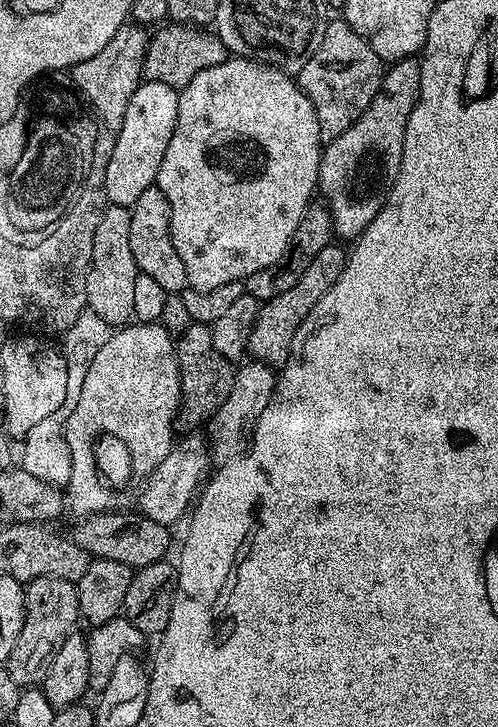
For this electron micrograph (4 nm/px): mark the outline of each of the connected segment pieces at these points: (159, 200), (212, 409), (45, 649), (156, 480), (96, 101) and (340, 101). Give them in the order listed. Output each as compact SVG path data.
M158 187L147 188L130 206L130 250L134 254L137 269L143 275L154 278L158 286L168 293L181 293L188 287L186 266L182 266L182 258L178 258L178 250L174 250L172 241L172 211L166 194Z
M191 323L186 331L176 340L176 361L180 371L180 406L179 423L184 423L188 430L196 430L200 423L211 421L212 415L226 402L230 386L234 386L236 368L218 350L214 350L214 338L211 327L207 324Z
M53 576L27 581L22 630L6 661L6 671L10 679L20 685L21 689L43 685L48 663L54 658L58 646L62 646L62 642L66 642L66 638L73 635L75 628L72 627L75 626L76 620L80 619L78 594L73 581Z
M200 434L184 435L188 436L182 437L181 440L179 437L175 441L174 447L166 454L166 458L162 458L162 462L158 462L156 469L148 475L148 479L139 489L139 492L141 491L139 511L146 518L159 524L175 526L180 519L183 521L186 513L193 507L198 489L205 483L206 477L209 475L210 448L205 437Z
M135 22L123 24L118 34L114 34L114 38L110 38L110 42L106 42L106 46L102 46L102 50L94 54L94 58L86 58L86 62L71 69L71 83L75 91L83 97L87 107L107 128L120 128L122 118L126 118L126 106L130 106L134 90L142 83L144 55L148 49L149 39L149 33L141 25Z
M343 18L329 19L326 34L318 50L310 54L310 58L298 73L299 86L314 106L314 114L318 118L318 130L325 141L338 138L338 134L343 134L344 131L350 130L350 126L354 126L356 119L367 110L372 99L379 94L381 79L382 61L378 58L378 54L370 50L368 43Z

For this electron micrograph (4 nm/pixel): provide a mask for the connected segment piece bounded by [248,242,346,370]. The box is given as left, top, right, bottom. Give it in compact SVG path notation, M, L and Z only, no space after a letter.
M336 242L327 244L318 253L318 258L314 258L314 262L310 262L308 269L302 274L302 278L298 278L298 282L294 286L290 286L290 290L286 290L286 294L278 294L278 298L261 303L260 313L252 327L248 343L249 353L255 359L261 360L263 364L268 364L274 370L283 369L284 365L288 363L288 355L297 330L310 314L310 310L314 310L314 306L328 293L330 286L334 286L334 282L342 274L346 252L339 246L341 247Z

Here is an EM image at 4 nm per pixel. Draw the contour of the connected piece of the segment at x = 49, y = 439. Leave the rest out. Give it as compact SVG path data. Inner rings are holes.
M87 310L80 315L78 322L74 322L74 326L70 326L68 331L63 333L62 351L66 362L66 398L62 402L62 406L58 406L58 410L54 410L54 414L42 418L42 422L38 422L38 426L34 426L34 430L30 430L22 437L24 449L18 452L19 467L34 474L34 478L40 478L42 482L50 482L57 486L67 486L70 482L72 459L67 439L64 437L64 423L67 421L68 412L74 410L77 392L82 390L82 382L94 354L98 354L98 350L102 350L102 346L106 346L106 342L112 337L112 334L113 329L102 317L95 316L94 313Z

